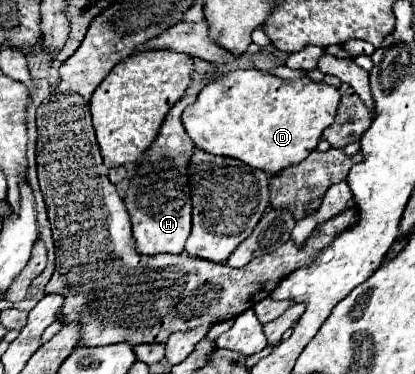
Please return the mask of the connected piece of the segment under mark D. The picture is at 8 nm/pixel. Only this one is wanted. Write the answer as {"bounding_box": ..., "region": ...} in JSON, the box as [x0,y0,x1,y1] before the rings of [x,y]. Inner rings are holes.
{"bounding_box":[183,70,339,172],"region":[[[229,70],[209,80],[209,84],[199,92],[197,100],[183,110],[183,126],[189,138],[197,148],[209,154],[221,154],[237,158],[253,168],[263,172],[281,172],[285,166],[299,164],[309,156],[311,150],[317,148],[321,134],[327,126],[333,124],[335,112],[339,106],[339,94],[335,86],[325,82],[315,82],[311,78],[283,80],[273,74],[265,74],[261,70]]]}

